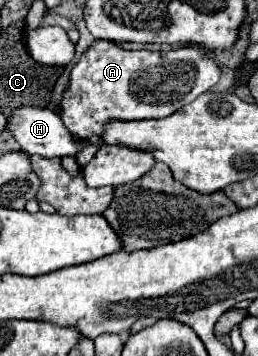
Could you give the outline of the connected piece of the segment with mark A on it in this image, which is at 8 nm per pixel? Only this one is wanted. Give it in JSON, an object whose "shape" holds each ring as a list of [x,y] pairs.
{"shape":[[[95,42],[71,70],[69,88],[61,98],[61,120],[69,132],[91,138],[99,136],[103,124],[111,118],[147,120],[167,118],[191,104],[199,94],[217,84],[221,72],[201,46],[185,46],[169,52],[123,50],[117,44]]]}

